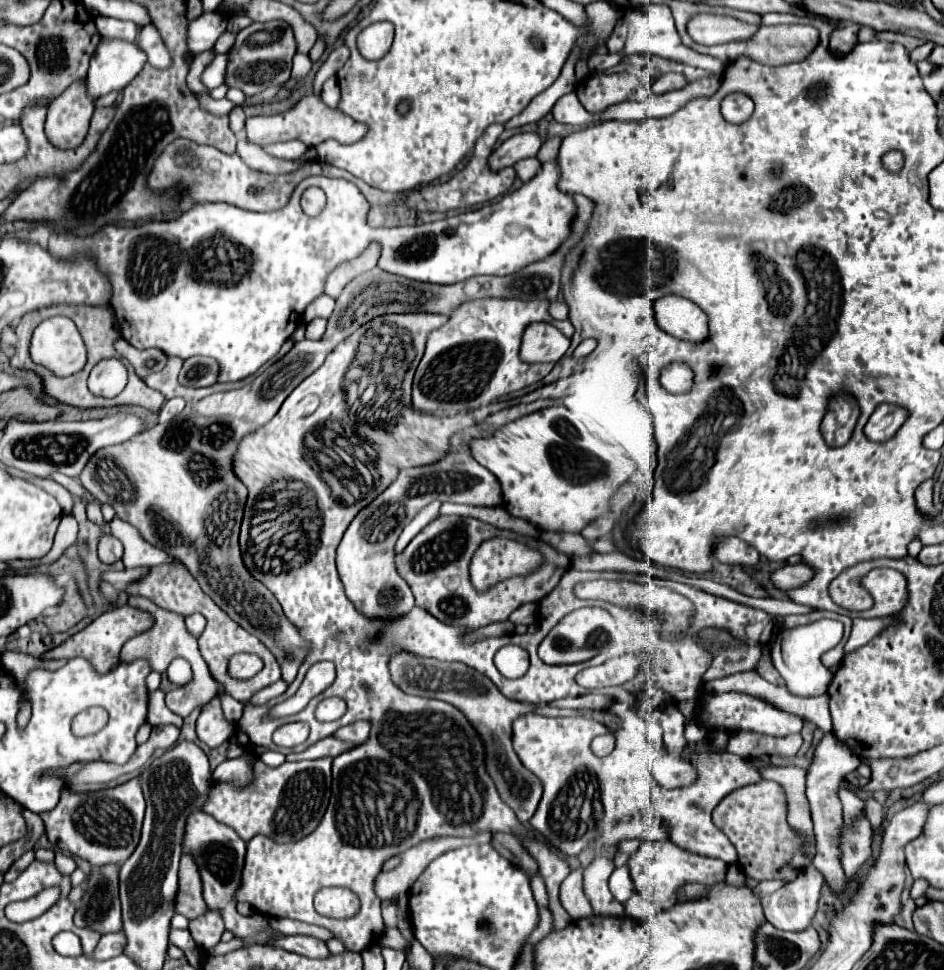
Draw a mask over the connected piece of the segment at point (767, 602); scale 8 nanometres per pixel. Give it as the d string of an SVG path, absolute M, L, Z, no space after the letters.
M739 598L739 602L749 604L749 606L757 606L765 612L769 612L771 616L789 616L789 614L805 614L811 612L813 608L809 606L801 606L795 604L793 600L775 600L775 598Z

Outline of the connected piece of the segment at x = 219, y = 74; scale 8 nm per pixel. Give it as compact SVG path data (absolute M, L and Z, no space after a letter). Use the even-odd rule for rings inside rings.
M218 54L215 56L209 68L205 68L203 74L203 84L213 90L221 84L225 84L225 72L228 63L228 54Z

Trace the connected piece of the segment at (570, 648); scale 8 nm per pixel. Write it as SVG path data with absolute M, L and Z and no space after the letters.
M601 608L575 610L575 612L567 614L545 636L545 640L539 644L539 658L545 664L577 664L577 662L591 660L593 656L597 656L605 648L605 644L607 644L613 630L615 630L615 620L611 618L609 612L605 612Z

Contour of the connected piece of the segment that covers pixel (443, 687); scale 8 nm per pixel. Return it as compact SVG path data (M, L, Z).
M409 654L393 656L389 662L389 668L391 668L393 682L407 694L437 698L461 708L461 712L473 722L475 730L481 734L485 742L487 770L495 780L495 786L501 798L515 810L517 818L527 826L531 816L537 810L543 788L537 776L531 774L521 762L517 762L517 754L513 752L513 746L511 746L511 736L513 736L513 722L523 714L535 712L535 708L539 706L517 702L503 696L499 688L493 686L493 682L485 674L481 674L481 682L473 682L473 674L469 674L469 670L421 670L421 658L417 656L409 656Z

